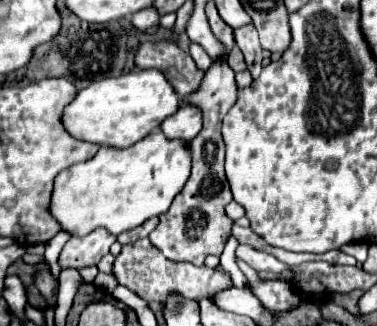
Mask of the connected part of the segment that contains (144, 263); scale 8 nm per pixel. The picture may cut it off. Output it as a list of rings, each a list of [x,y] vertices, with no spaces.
[[[139,239],[131,245],[123,245],[121,253],[115,257],[113,275],[117,277],[119,285],[129,287],[147,303],[151,301],[165,301],[171,293],[177,293],[187,299],[211,299],[215,291],[233,287],[233,281],[223,273],[209,269],[209,267],[195,267],[191,263],[171,263],[163,257],[163,253],[151,245],[149,239]]]

